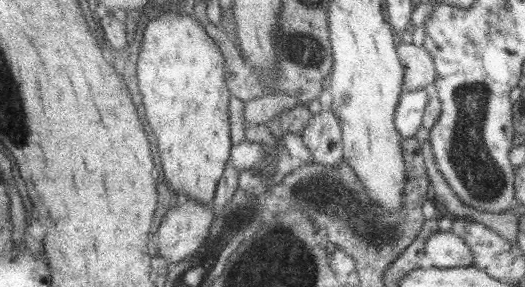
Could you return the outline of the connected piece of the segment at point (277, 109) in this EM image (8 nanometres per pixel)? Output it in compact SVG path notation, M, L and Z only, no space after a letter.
M263 94L243 103L244 128L258 124L264 124L270 119L276 118L286 109L291 109L299 104L296 95Z

